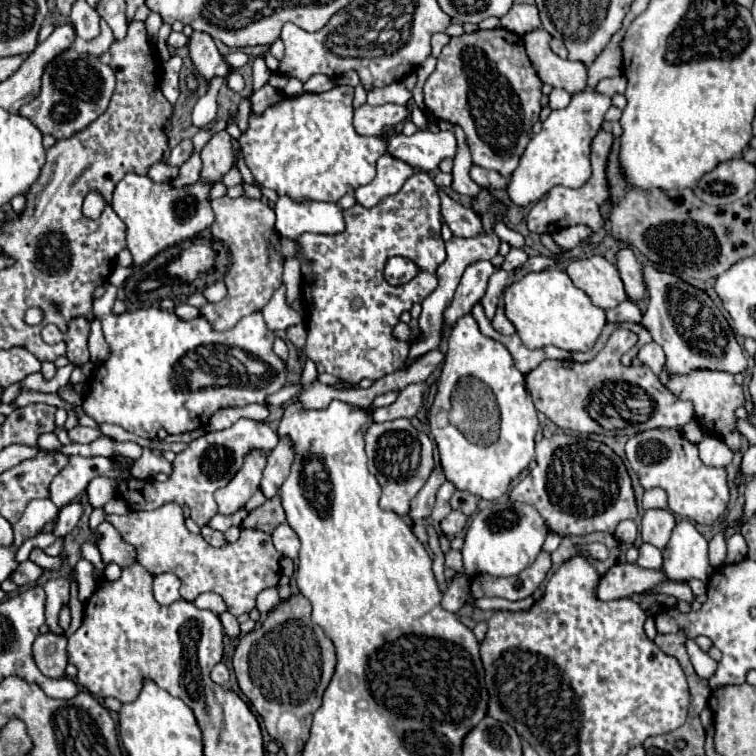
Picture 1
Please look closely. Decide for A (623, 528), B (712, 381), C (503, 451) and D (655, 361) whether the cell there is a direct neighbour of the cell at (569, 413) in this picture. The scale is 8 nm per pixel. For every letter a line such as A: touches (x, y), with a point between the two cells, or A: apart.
A: apart
B: touches (678, 396)
C: touches (530, 393)
D: touches (651, 370)

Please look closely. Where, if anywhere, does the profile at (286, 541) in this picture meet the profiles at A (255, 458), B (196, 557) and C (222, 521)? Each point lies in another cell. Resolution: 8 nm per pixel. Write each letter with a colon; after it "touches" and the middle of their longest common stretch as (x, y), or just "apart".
A: apart
B: touches (274, 546)
C: apart

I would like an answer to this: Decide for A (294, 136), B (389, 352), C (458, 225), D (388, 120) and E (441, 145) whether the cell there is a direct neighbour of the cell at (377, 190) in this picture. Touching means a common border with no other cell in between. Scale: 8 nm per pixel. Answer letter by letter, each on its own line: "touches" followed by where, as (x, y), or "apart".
A: touches (374, 175)
B: touches (387, 196)
C: apart
D: apart
E: touches (401, 160)

